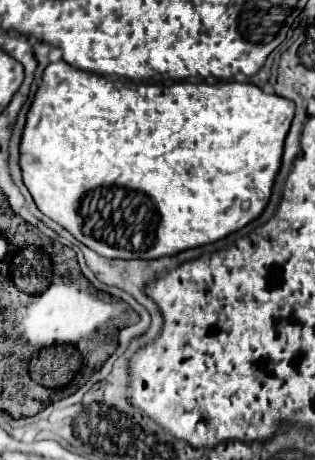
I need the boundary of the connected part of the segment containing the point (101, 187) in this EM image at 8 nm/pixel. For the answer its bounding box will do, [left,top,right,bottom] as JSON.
[20,61,294,259]

